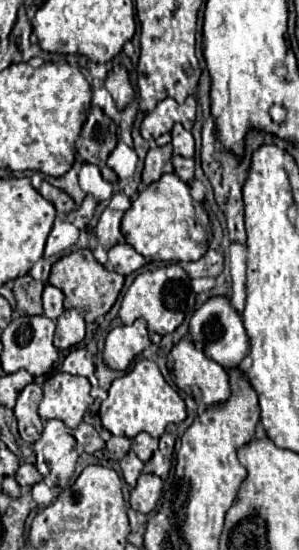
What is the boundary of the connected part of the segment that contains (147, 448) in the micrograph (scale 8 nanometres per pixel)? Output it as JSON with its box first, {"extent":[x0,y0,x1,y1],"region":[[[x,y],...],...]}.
{"extent":[133,433,157,463],"region":[[[139,433],[137,437],[133,437],[133,451],[145,463],[157,451],[157,441],[151,435],[147,435],[147,433]]]}

